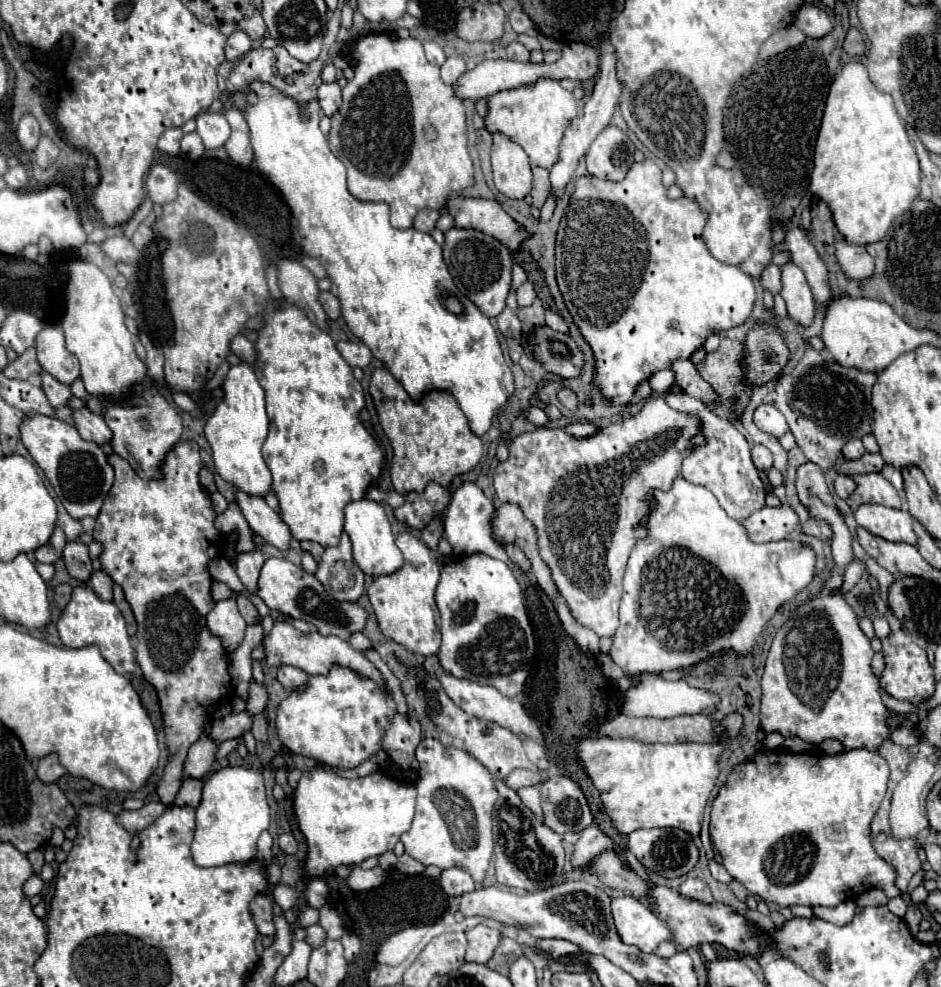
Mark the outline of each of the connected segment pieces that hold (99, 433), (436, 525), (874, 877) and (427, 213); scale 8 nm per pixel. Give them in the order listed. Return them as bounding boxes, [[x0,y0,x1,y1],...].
[[75,408,113,444],[421,518,443,550],[709,748,901,906],[413,210,441,234]]

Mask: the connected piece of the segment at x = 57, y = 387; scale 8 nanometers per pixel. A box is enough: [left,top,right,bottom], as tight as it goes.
[41,374,73,408]

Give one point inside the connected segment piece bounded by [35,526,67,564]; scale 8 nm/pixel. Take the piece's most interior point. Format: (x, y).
(51, 552)

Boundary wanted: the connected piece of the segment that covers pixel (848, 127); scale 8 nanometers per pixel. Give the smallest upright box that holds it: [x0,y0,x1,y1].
[809,60,919,246]

